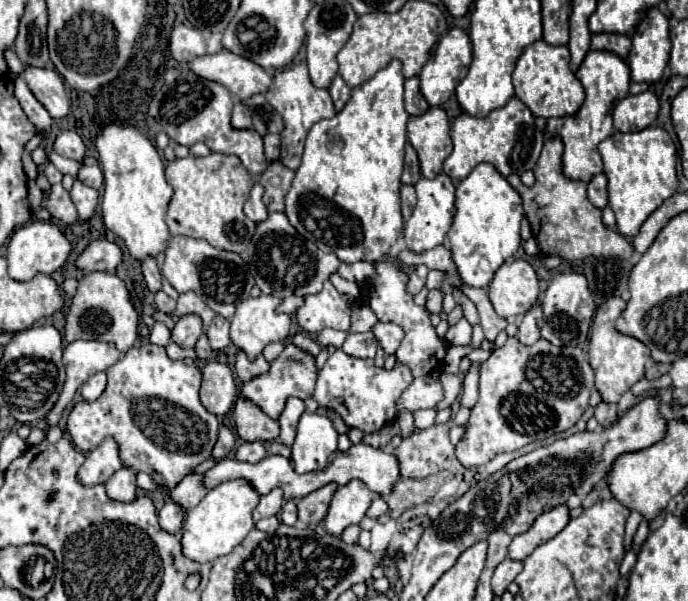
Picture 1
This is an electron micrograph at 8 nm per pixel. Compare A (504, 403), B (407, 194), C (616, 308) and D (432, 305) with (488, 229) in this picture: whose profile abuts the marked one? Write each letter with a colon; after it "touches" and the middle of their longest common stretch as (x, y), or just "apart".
A: apart
B: apart
C: apart
D: apart

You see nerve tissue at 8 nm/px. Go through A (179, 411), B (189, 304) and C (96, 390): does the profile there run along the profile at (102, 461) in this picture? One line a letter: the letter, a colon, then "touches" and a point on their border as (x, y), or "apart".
A: touches (116, 445)
B: apart
C: apart

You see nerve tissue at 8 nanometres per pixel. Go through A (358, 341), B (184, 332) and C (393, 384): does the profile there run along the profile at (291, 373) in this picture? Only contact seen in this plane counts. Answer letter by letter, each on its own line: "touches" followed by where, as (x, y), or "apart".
A: apart
B: apart
C: touches (315, 381)

